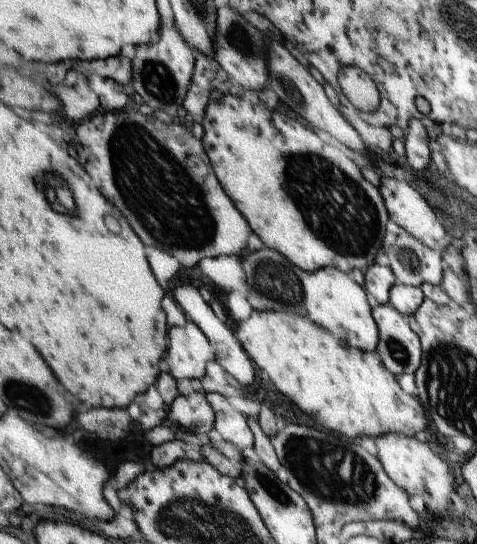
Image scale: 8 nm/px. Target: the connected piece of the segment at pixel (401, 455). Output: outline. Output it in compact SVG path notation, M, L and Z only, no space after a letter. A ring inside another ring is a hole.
M388 433L382 437L376 437L375 443L378 450L378 458L385 467L386 474L401 488L411 495L420 494L428 506L428 510L434 510L436 516L448 516L448 510L452 506L452 492L454 492L454 476L444 460L440 460L424 442L417 437L407 437L398 433Z

